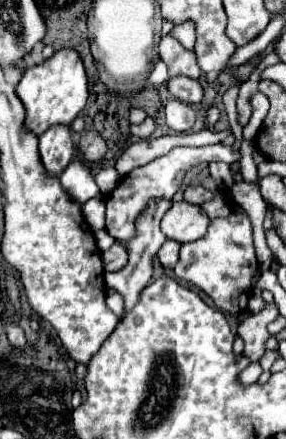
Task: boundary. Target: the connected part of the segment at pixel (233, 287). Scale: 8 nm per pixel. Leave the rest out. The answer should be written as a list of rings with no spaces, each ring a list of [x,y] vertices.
[[[235,208],[231,216],[213,220],[201,240],[181,246],[181,256],[175,266],[175,276],[203,290],[221,312],[241,314],[247,310],[251,280],[259,272],[259,262],[253,246],[253,226],[243,208]]]

